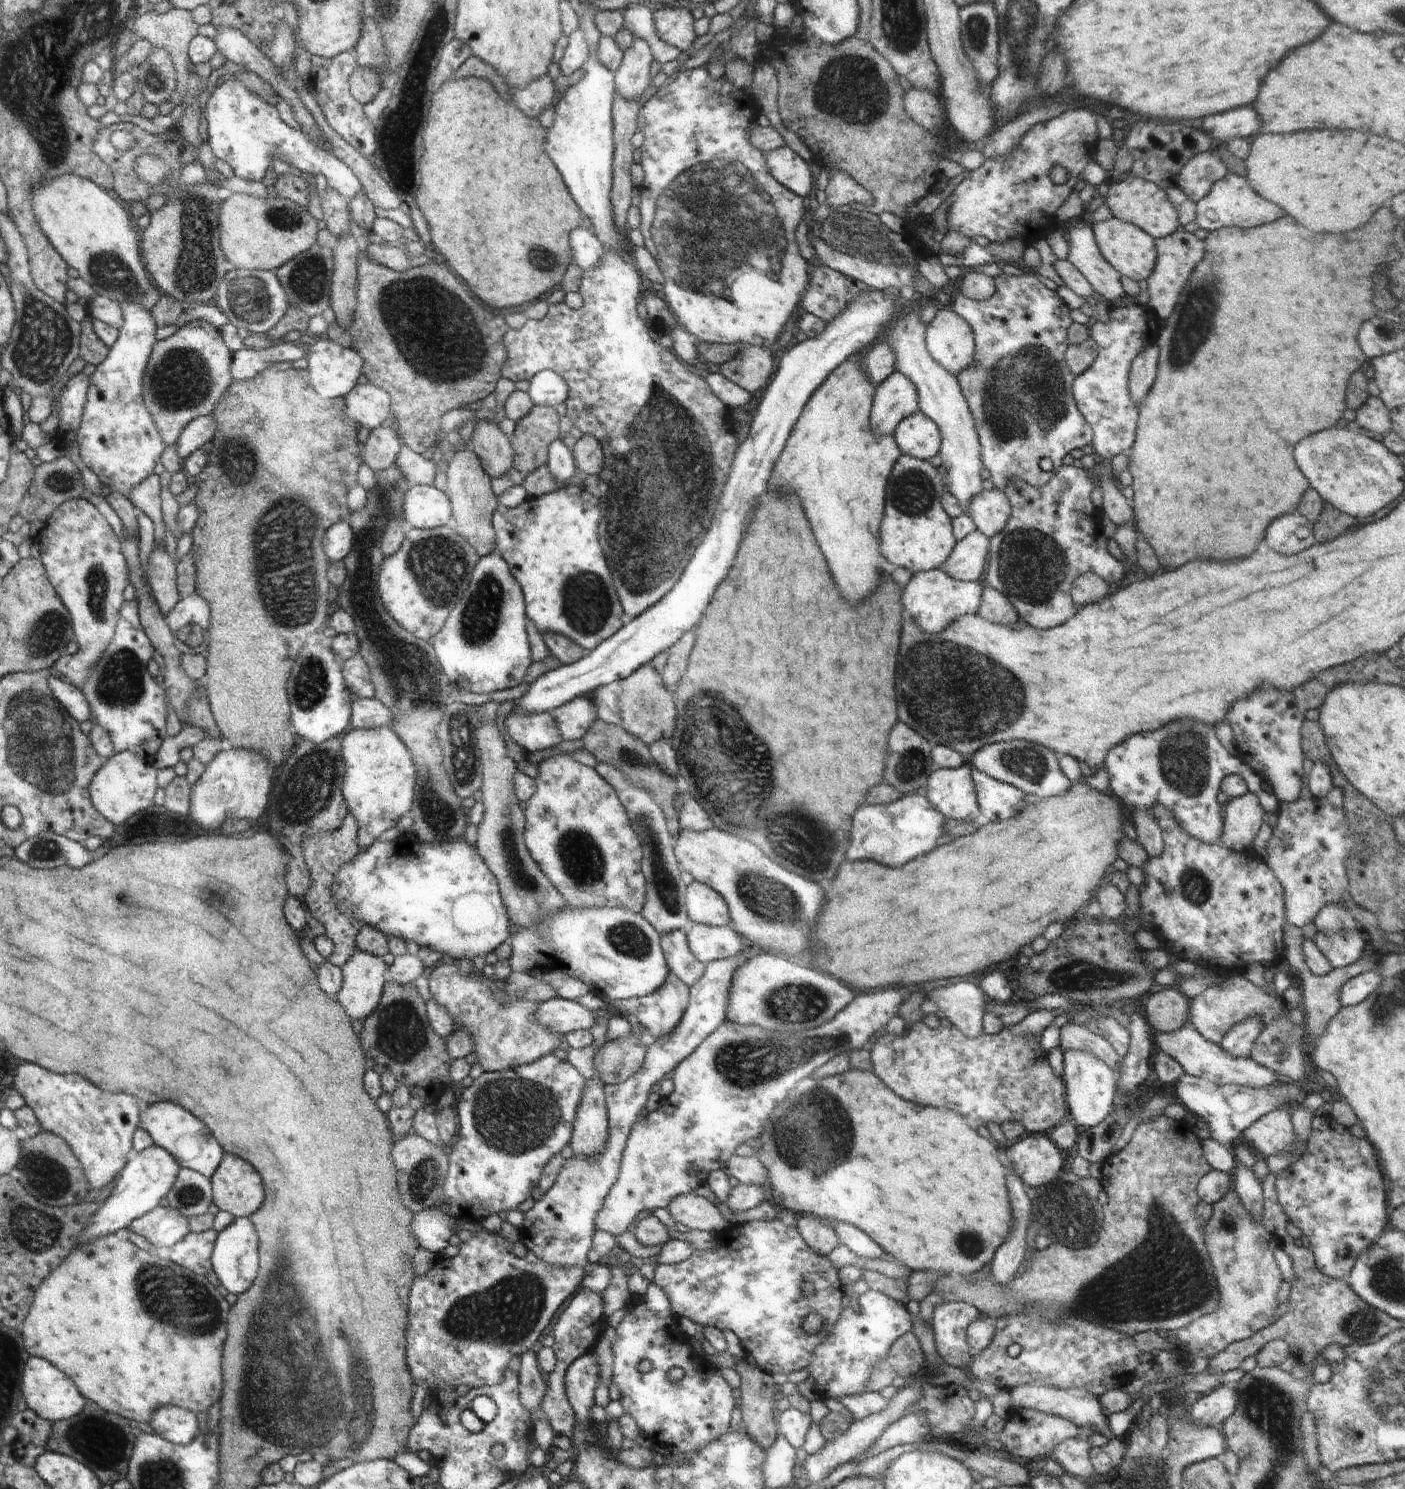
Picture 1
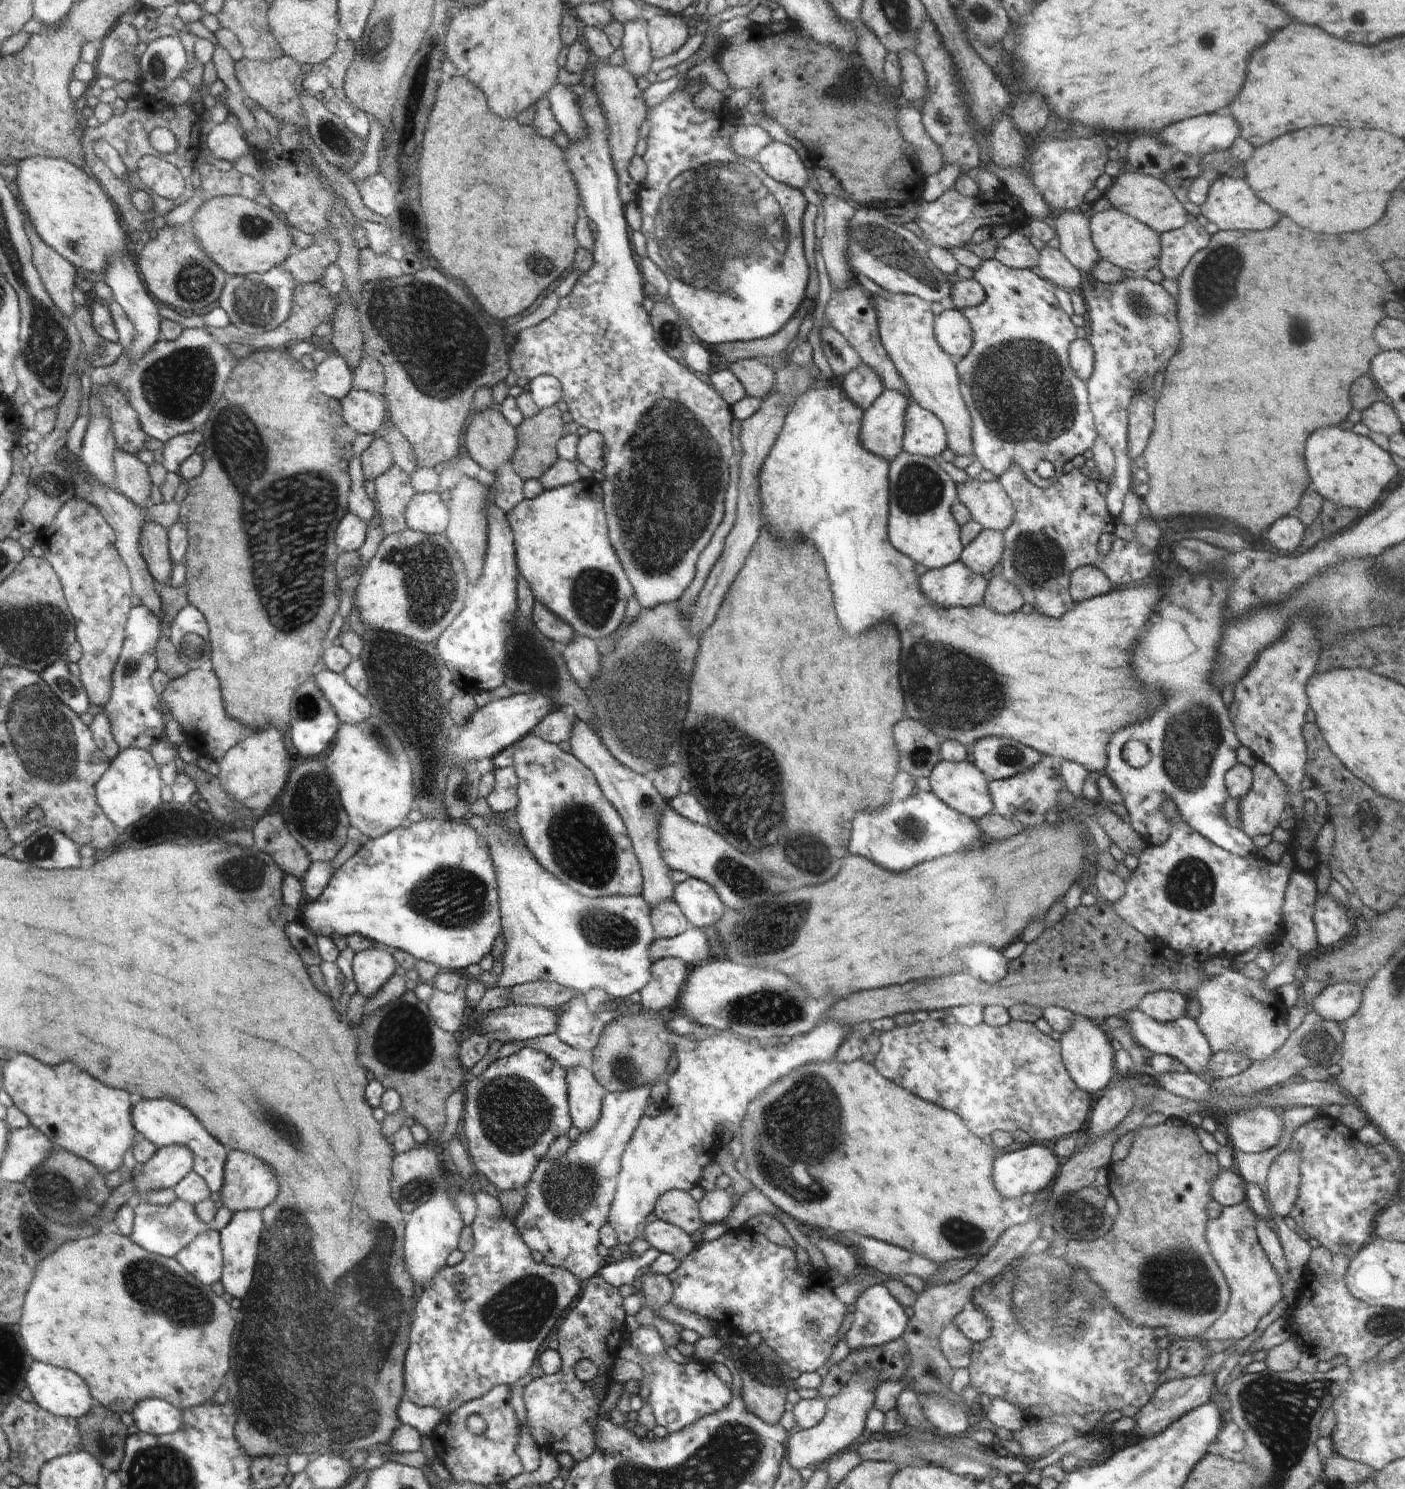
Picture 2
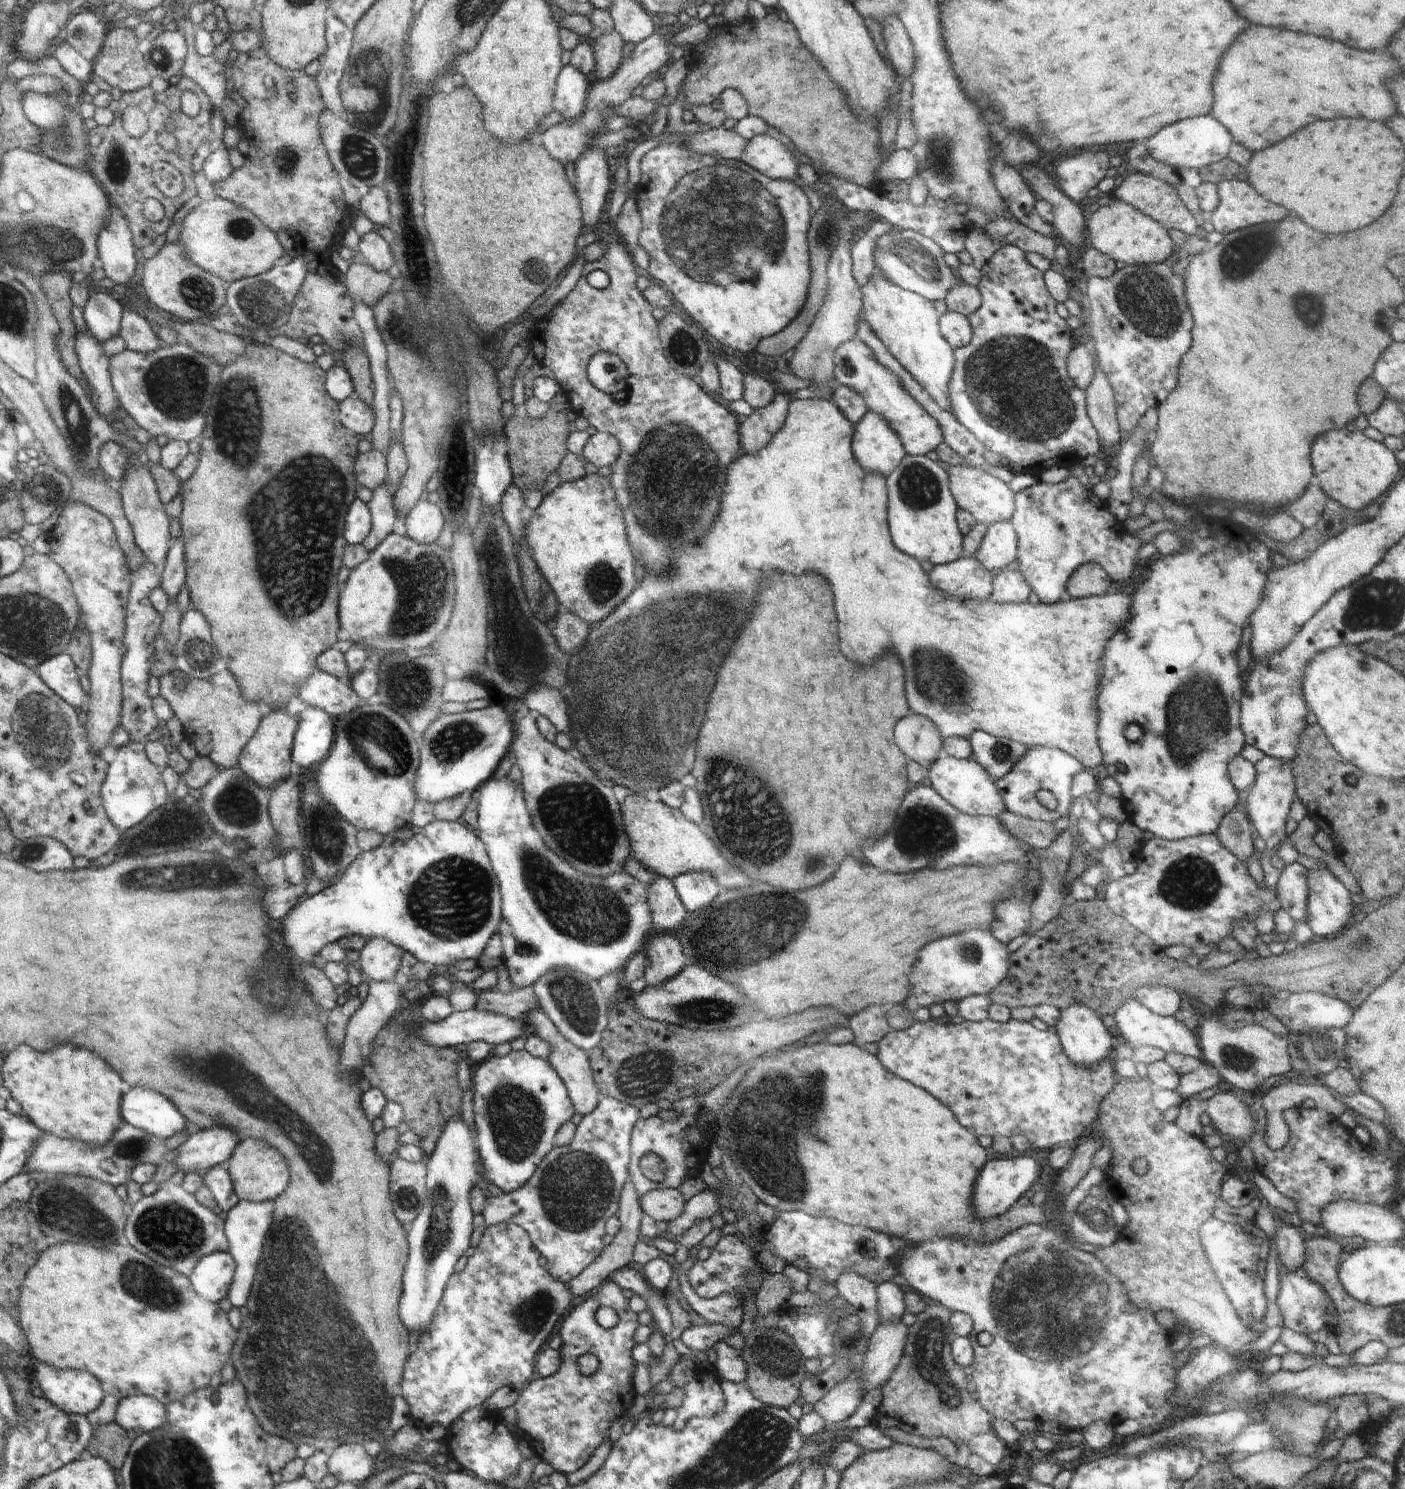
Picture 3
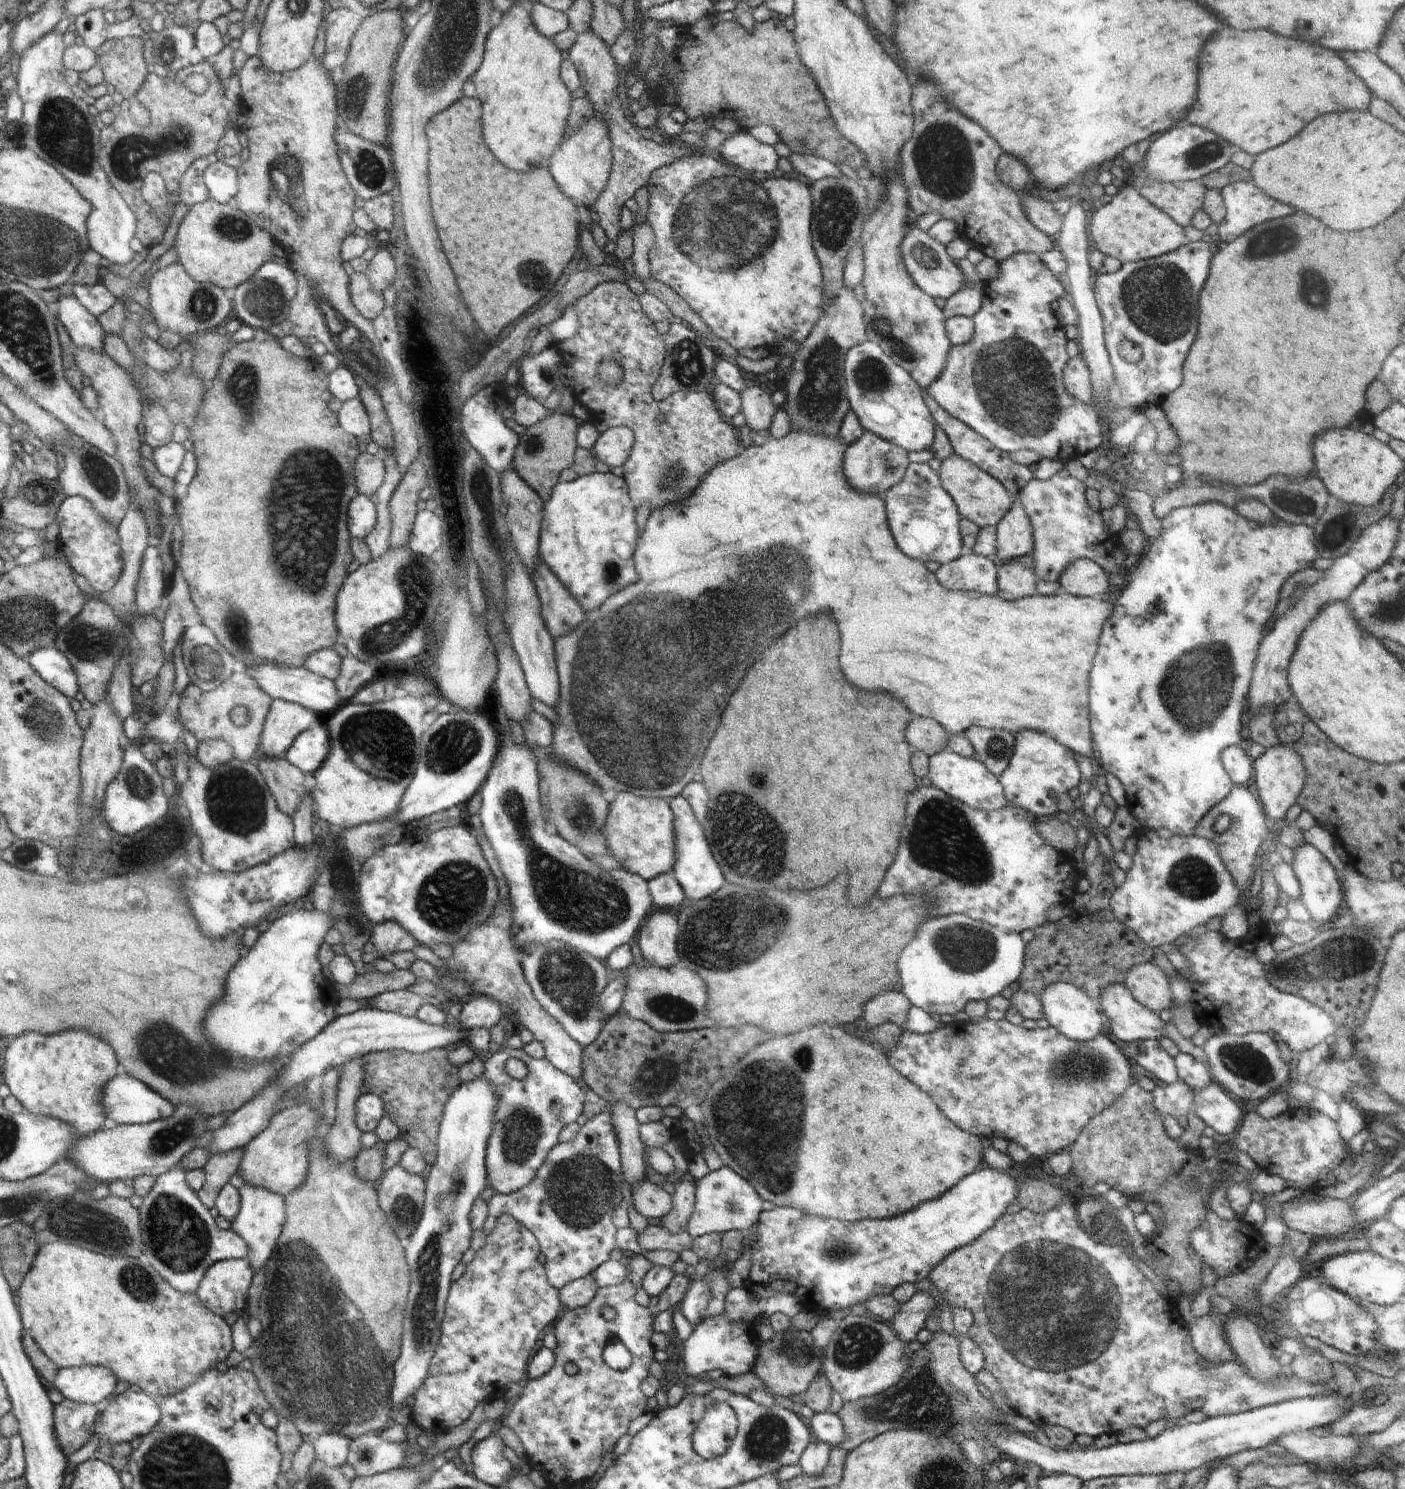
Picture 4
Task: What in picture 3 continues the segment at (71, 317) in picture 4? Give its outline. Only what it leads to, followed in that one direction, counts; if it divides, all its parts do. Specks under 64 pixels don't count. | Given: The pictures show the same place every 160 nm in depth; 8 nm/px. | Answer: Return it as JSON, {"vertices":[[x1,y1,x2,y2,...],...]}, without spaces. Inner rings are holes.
{"vertices":[[80,331,76,350,83,374,98,395,98,412,110,422,113,414,118,413,119,400,111,383,109,356,100,342,90,331]]}

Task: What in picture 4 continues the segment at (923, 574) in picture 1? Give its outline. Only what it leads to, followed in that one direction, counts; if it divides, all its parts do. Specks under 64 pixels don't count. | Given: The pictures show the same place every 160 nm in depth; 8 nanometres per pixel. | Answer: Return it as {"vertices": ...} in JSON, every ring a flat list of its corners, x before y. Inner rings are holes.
{"vertices":[[976,553,960,555,956,560,941,564,935,576,950,590,976,590,992,595,998,592,996,565]]}

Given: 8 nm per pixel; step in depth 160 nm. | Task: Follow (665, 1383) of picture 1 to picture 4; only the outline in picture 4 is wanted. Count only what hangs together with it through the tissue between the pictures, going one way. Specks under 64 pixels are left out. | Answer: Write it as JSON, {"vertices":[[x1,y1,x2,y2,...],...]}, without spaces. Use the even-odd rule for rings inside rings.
{"vertices":[[714,1400,704,1406,700,1421,695,1424,694,1449,704,1458,722,1456,737,1433,737,1416,726,1403]]}

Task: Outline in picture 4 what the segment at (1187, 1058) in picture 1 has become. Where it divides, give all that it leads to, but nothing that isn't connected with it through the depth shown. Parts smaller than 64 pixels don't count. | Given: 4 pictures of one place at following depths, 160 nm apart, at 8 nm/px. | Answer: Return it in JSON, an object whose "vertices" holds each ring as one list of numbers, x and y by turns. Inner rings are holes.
{"vertices":[[1122,983,1108,985,1098,1000,1099,1008,1110,1023,1110,1032,1121,1042,1159,1040,1166,1023,1163,1018,1142,1006]]}

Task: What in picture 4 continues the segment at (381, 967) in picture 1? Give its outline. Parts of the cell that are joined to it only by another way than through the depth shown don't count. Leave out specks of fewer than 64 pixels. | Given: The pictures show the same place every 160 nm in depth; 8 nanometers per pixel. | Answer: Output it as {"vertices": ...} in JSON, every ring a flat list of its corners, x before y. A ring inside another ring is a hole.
{"vertices":[[394,921,375,924,370,939,376,946,380,957,386,957,396,951,413,951,416,946,419,946,416,937]]}

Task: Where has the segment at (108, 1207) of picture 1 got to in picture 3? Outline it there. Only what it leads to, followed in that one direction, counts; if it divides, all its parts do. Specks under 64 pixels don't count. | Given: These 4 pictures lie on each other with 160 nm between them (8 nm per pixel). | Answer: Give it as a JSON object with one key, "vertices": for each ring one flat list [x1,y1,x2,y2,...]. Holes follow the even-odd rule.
{"vertices":[[213,1126,210,1129,195,1130,189,1138,173,1152,173,1158,179,1170,179,1176,187,1173,194,1173,197,1170,204,1170,218,1166,225,1166,234,1152,235,1146,242,1140,239,1134,227,1126]]}

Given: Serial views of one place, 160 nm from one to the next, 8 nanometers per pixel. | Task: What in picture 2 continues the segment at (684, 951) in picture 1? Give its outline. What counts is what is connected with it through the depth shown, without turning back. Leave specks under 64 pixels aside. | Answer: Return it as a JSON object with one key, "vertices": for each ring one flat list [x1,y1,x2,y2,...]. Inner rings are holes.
{"vertices":[[675,901,659,902,652,907,652,914,656,934,661,937,668,938,681,935,690,927,690,923]]}

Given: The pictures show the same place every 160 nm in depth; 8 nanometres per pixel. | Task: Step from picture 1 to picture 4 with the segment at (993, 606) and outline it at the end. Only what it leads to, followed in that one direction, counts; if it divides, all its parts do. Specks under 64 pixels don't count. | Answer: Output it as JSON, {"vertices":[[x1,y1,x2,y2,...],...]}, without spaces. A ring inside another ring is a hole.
{"vertices":[[1011,561,997,568,998,592,1006,600,1036,593,1037,574,1032,567]]}

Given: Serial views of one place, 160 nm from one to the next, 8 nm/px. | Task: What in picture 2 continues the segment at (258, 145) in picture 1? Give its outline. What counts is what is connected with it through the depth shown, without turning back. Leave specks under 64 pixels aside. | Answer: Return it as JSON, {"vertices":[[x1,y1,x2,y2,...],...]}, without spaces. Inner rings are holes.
{"vertices":[[232,112,225,122,216,125,209,132,205,146,214,158,226,159,232,164,235,164,247,150,252,151,246,142,242,126]]}

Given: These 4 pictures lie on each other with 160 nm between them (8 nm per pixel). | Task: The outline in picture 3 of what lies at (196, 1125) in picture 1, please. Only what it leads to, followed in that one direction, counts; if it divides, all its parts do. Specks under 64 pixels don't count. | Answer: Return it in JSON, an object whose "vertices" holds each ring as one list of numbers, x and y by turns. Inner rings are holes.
{"vertices":[[132,1088,132,1094,121,1102,122,1118,136,1128,168,1139,186,1128,186,1120,176,1106,162,1094,144,1088],[216,1166,204,1178,204,1184,211,1190,216,1199,218,1211,227,1211,239,1204,239,1195,236,1194,231,1175,225,1166]]}

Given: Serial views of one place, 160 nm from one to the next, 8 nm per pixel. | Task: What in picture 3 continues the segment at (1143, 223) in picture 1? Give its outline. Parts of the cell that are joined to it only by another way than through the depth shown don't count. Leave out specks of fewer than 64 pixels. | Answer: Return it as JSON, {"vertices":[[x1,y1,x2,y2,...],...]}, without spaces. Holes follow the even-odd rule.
{"vertices":[[1127,172,1121,179,1118,179,1117,186,1111,193,1111,197,1116,197,1121,201,1127,202,1141,213,1157,220,1160,225,1165,226,1168,230,1176,228,1180,232,1185,232,1188,236,1198,235,1201,230,1194,215,1188,210,1183,203,1177,190,1163,180,1151,177,1150,175,1136,172]]}

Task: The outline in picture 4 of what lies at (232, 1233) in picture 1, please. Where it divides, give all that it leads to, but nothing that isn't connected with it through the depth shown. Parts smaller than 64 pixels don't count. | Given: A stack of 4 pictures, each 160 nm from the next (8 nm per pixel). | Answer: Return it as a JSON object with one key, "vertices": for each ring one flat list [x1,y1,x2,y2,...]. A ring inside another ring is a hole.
{"vertices":[[246,1182,239,1188,239,1194,242,1196,242,1204,239,1213,231,1222,231,1228,248,1243,251,1250,249,1261,257,1271,271,1258,272,1250,276,1246,276,1240,278,1240,284,1220,286,1220,286,1210,284,1210,286,1204,284,1204,283,1195,267,1188,252,1186]]}

